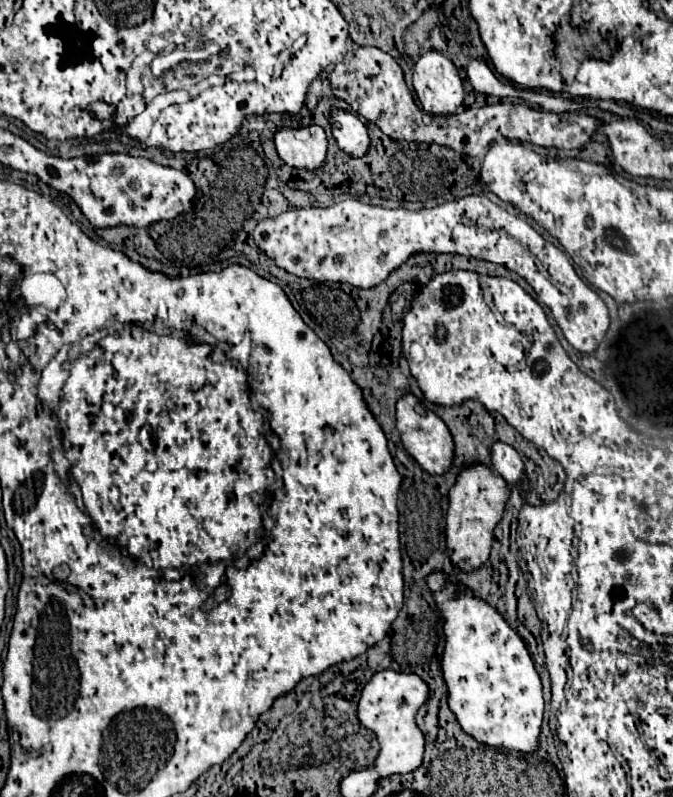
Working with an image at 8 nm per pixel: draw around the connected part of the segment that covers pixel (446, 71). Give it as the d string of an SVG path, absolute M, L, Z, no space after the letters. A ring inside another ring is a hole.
M423 53L413 69L413 87L423 105L431 115L455 113L463 103L463 83L455 65L441 53ZM439 55L439 63L431 59Z

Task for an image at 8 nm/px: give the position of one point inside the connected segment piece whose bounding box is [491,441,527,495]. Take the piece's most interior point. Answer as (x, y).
(506, 461)

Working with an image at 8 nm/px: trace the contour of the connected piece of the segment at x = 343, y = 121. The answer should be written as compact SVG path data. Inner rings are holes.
M331 109L329 121L331 121L333 139L337 141L341 151L353 157L361 157L367 153L369 135L365 123L361 123L353 113L345 109Z

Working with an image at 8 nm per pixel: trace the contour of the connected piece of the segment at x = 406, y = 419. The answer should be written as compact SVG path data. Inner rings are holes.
M407 393L397 401L397 429L401 433L403 447L425 471L433 475L441 475L449 469L451 459L453 459L451 433L447 425L443 423L443 419L437 417L433 411L429 411L413 393Z

